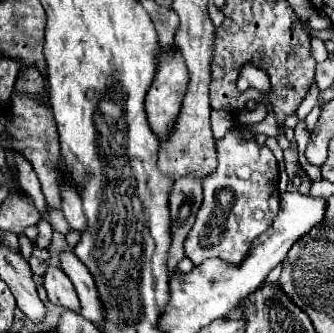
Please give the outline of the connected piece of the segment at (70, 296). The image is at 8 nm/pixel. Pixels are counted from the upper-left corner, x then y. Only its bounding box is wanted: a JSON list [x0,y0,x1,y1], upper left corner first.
[43,268,81,314]

